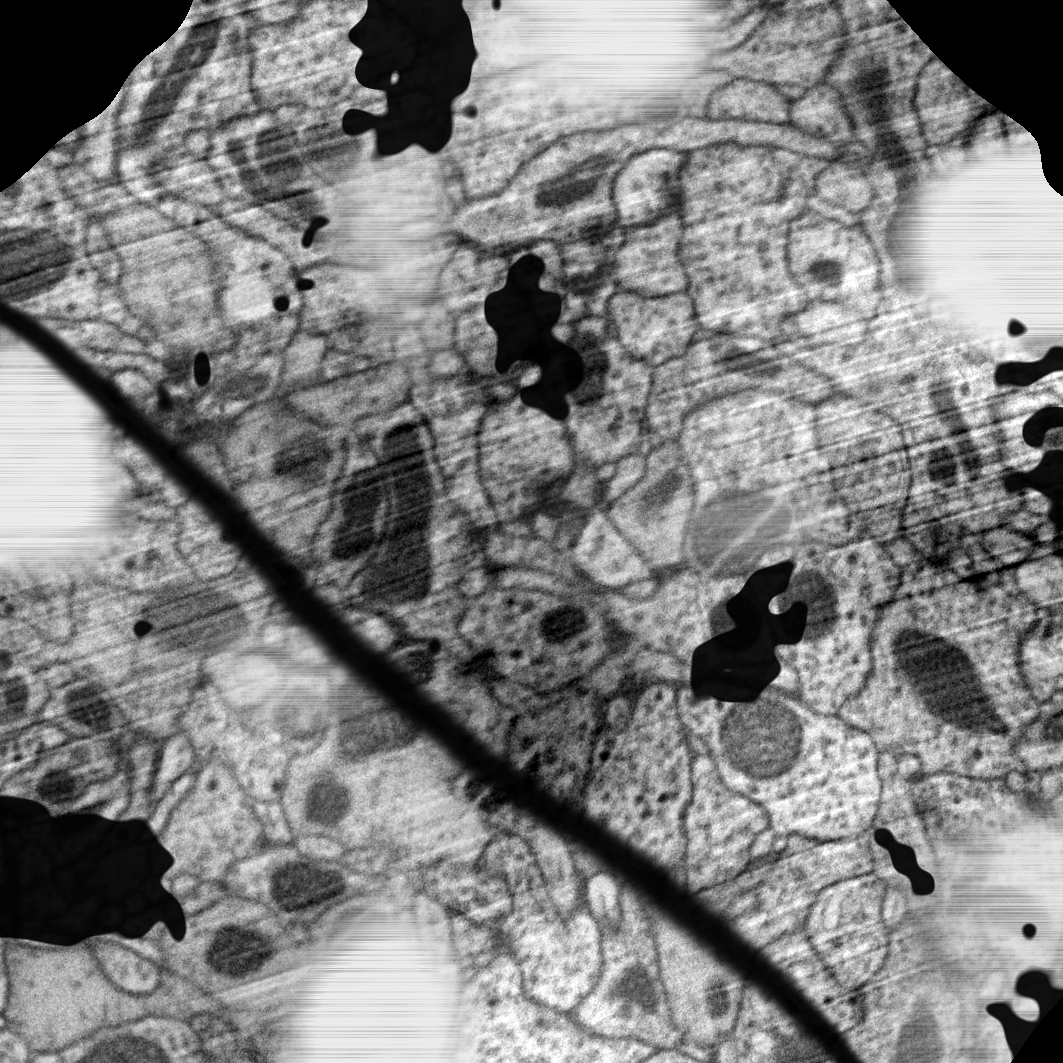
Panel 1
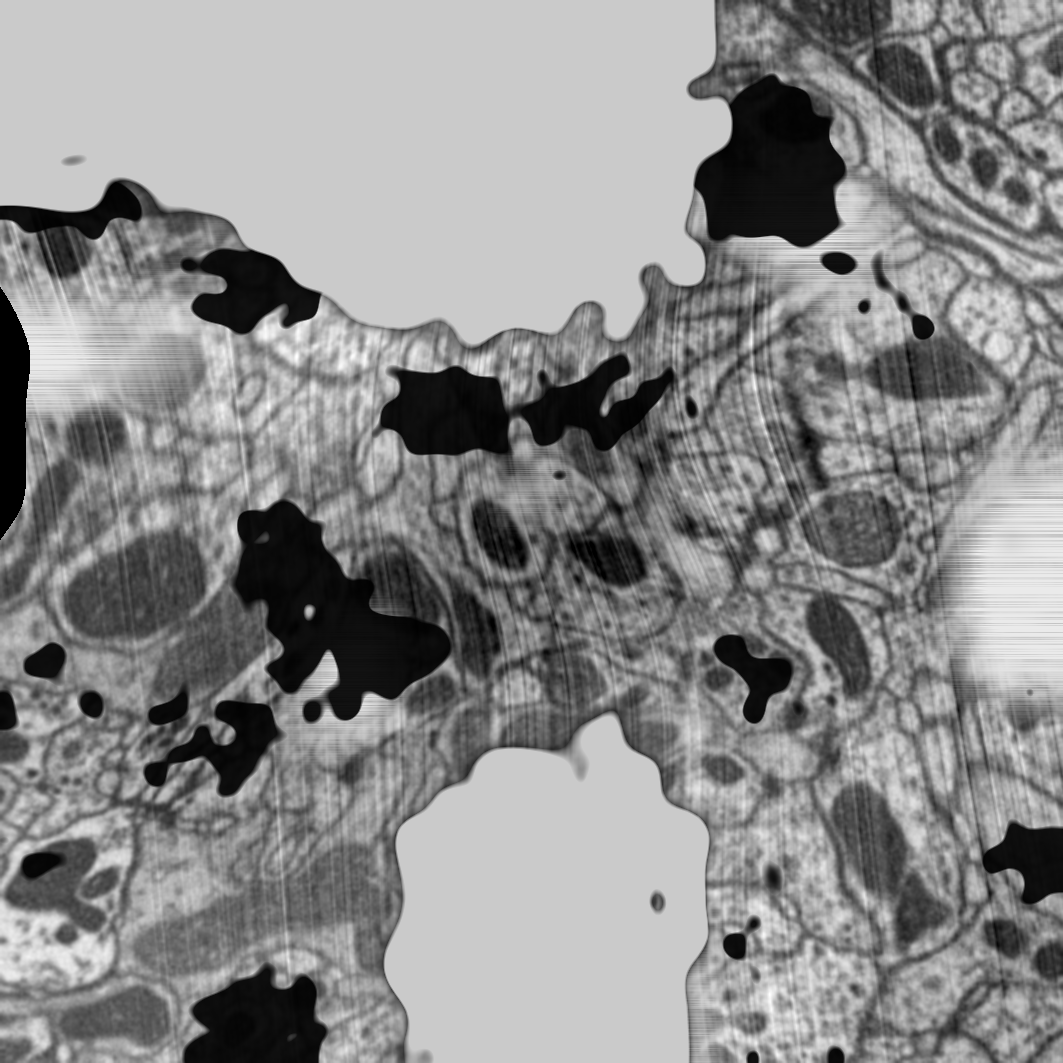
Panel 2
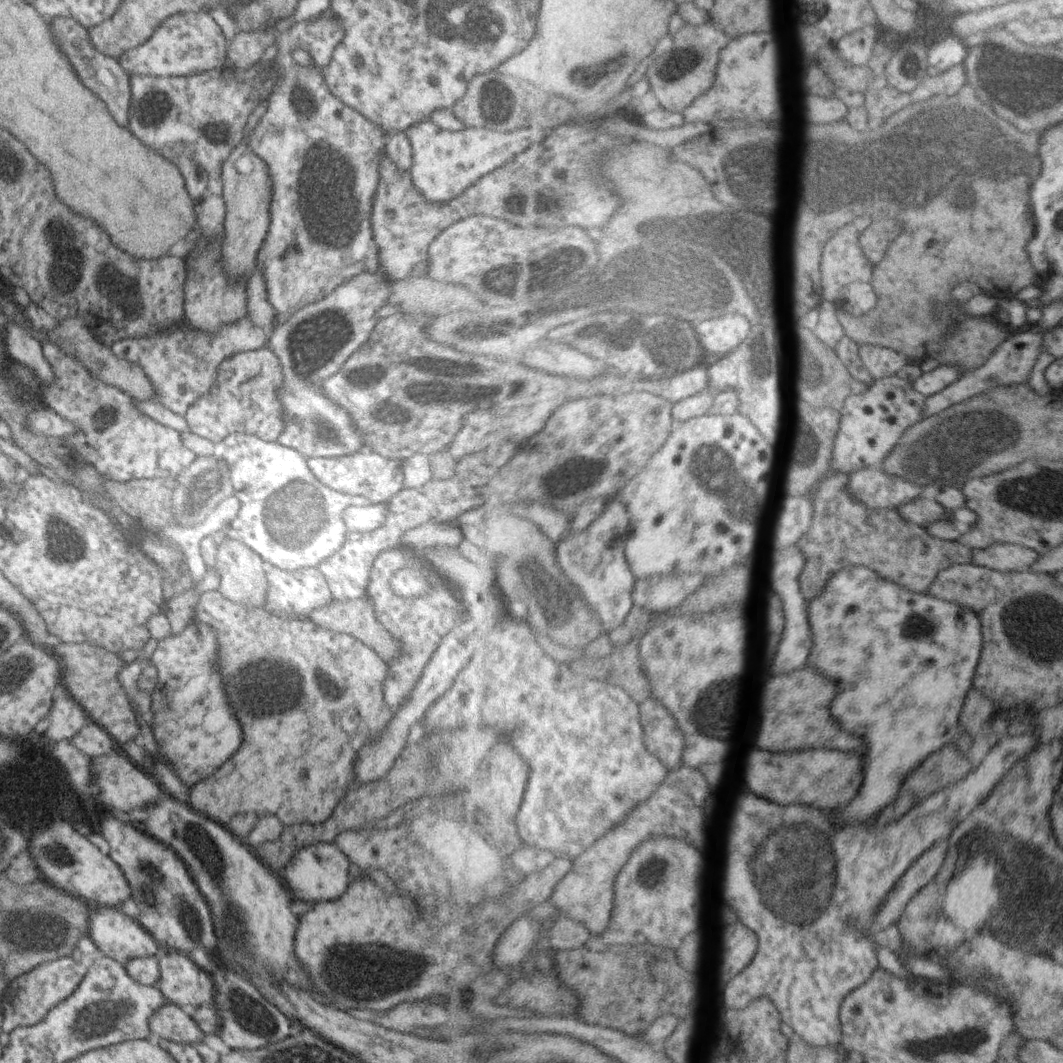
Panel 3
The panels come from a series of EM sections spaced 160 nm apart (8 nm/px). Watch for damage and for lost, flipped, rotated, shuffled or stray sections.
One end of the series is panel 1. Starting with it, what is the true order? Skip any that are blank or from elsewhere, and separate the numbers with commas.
1, 2, 3

